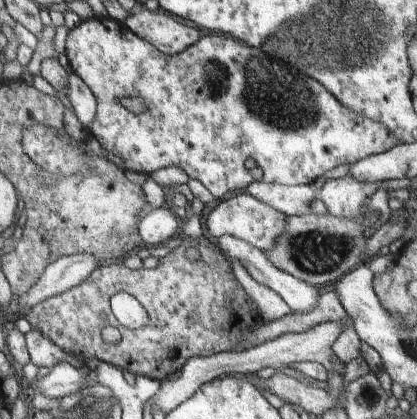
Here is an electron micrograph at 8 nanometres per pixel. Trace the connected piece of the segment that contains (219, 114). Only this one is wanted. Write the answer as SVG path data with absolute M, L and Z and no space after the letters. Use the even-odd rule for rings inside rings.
M92 16L69 30L65 47L73 72L87 83L98 100L97 116L84 129L86 146L80 149L69 136L63 137L37 124L24 130L23 140L25 152L41 168L58 175L88 175L93 171L93 158L146 175L176 166L183 168L191 179L201 180L217 198L223 198L227 192L248 188L258 179L266 183L309 185L341 164L356 163L401 143L383 123L352 111L318 80L229 35L203 36L182 53L168 55L135 34L126 22ZM132 96L144 100L146 111L134 114L119 102Z

